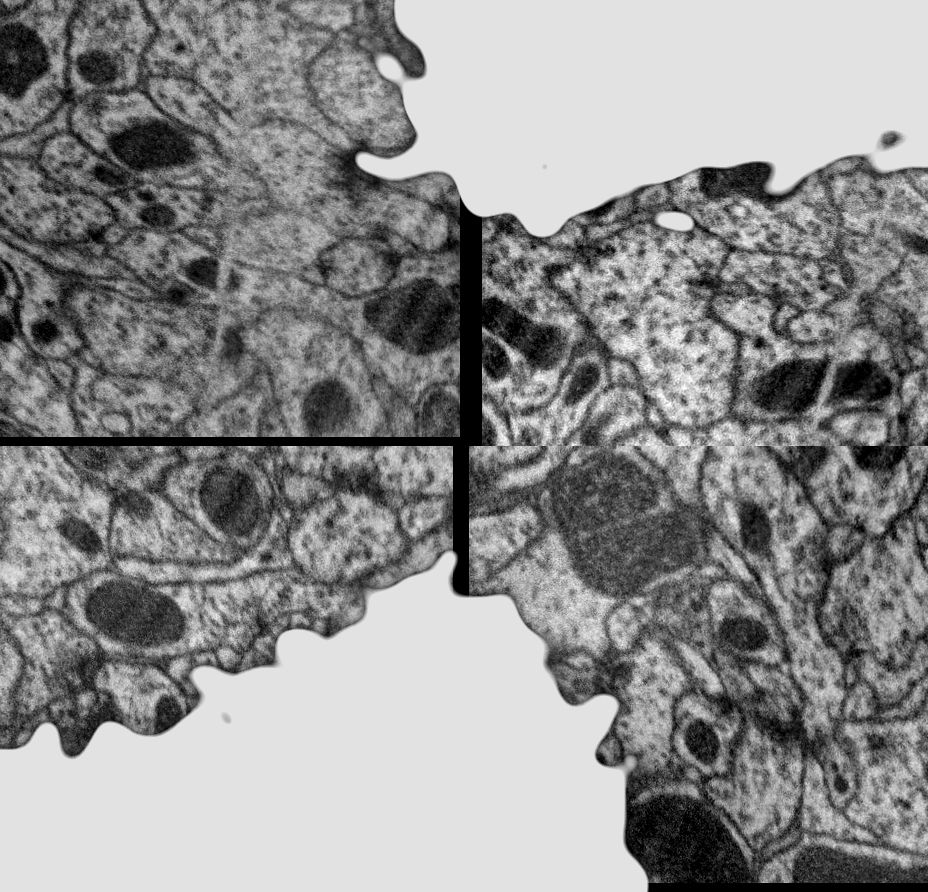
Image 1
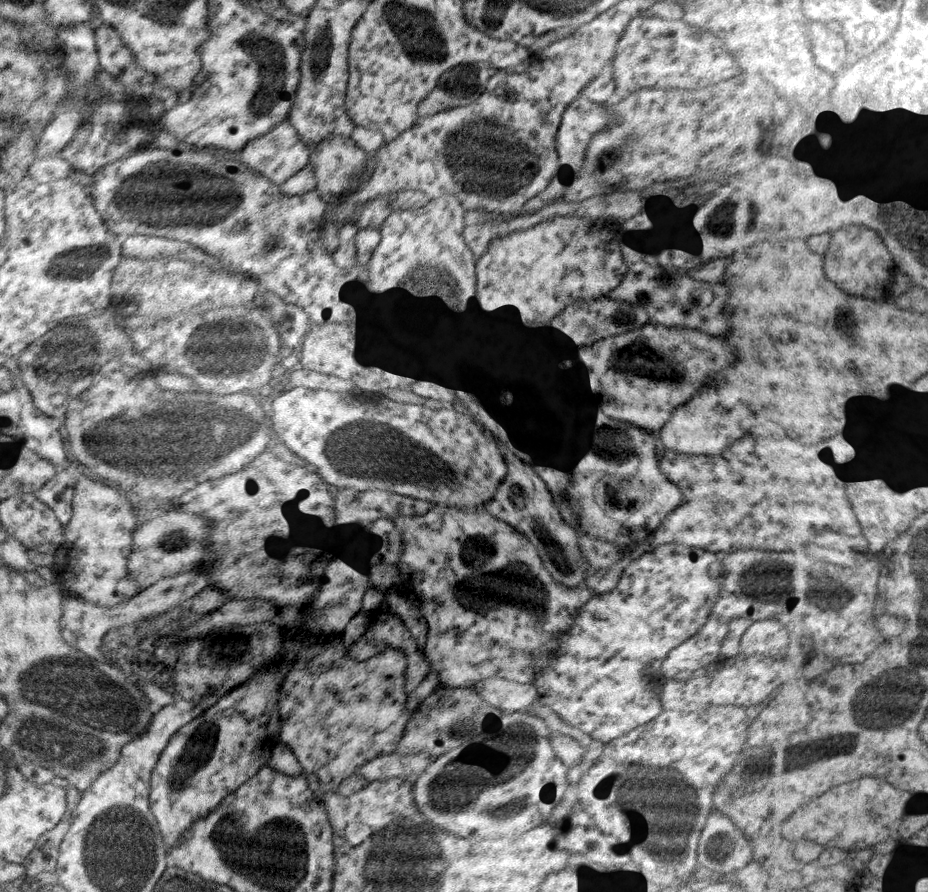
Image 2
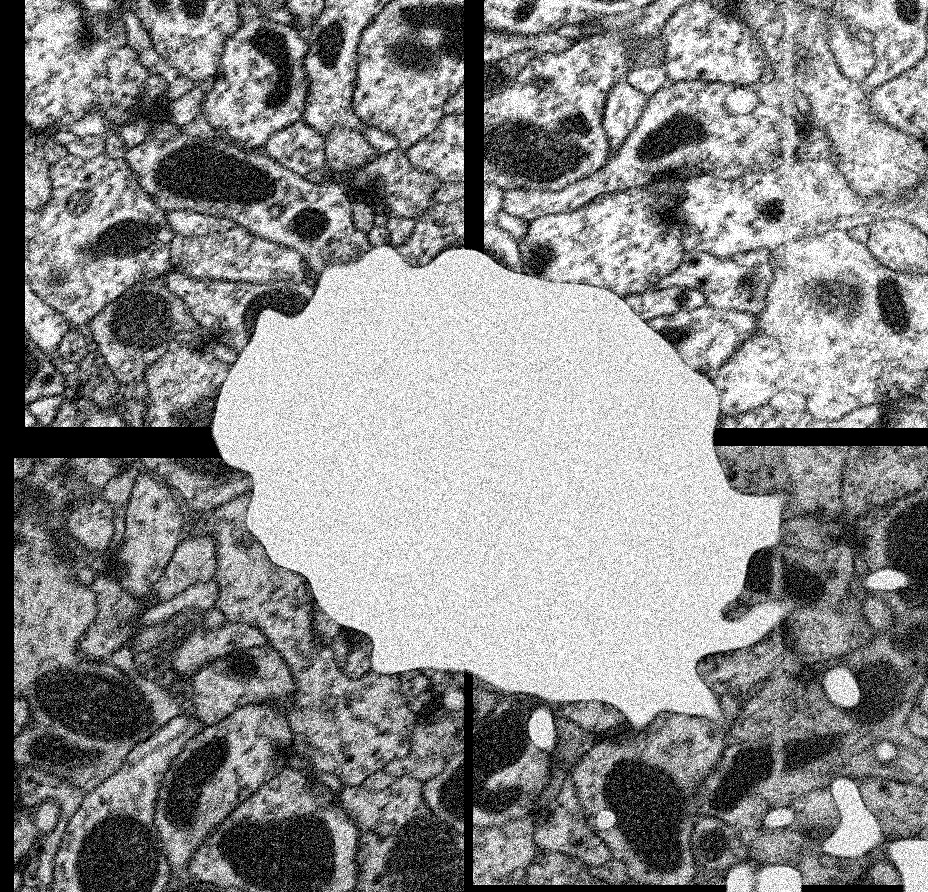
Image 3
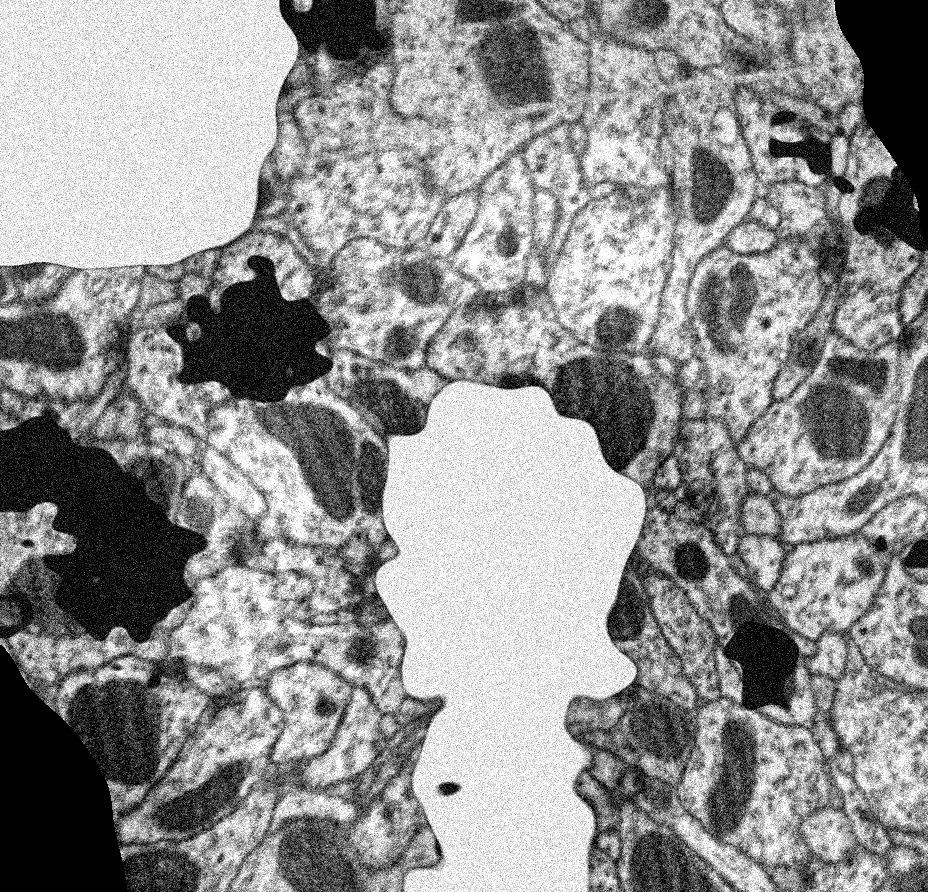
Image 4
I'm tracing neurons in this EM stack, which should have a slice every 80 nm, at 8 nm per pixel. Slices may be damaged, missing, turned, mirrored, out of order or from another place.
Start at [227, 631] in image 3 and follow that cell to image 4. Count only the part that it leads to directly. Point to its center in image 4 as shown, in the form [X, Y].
[357, 744]

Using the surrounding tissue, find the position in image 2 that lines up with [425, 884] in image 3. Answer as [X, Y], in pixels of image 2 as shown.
[403, 885]

